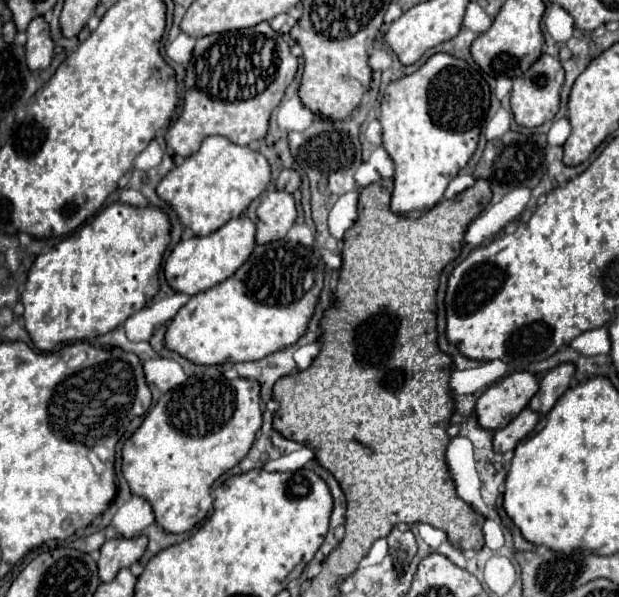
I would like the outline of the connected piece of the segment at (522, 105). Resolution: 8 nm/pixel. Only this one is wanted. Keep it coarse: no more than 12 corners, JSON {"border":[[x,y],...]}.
{"border":[[542,55],[514,79],[510,107],[520,127],[554,119],[564,69]]}

